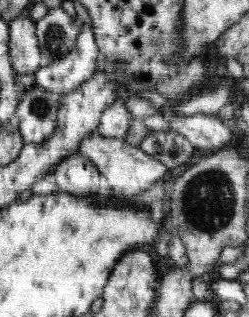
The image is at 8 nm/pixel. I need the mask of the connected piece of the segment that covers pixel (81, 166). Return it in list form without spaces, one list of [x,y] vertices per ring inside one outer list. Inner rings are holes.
[[[79,154],[62,159],[51,172],[60,192],[88,196],[106,185],[101,173],[87,158]]]

